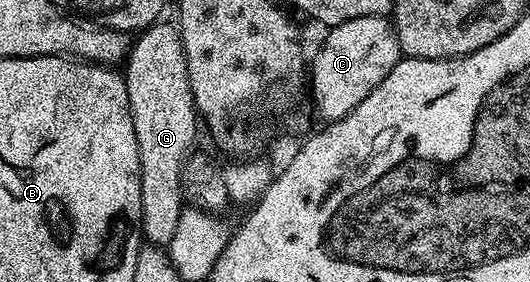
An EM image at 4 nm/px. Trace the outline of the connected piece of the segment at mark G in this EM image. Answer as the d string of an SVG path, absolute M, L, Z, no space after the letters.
M158 20L146 26L136 35L127 57L124 59L123 77L127 88L129 111L135 124L135 136L139 144L139 164L141 165L141 232L146 243L156 247L168 247L179 216L183 209L183 171L190 154L194 153L193 141L197 138L199 115L193 105L193 93L189 83L189 69L185 59L185 49L181 43L181 32L176 25L166 20Z

